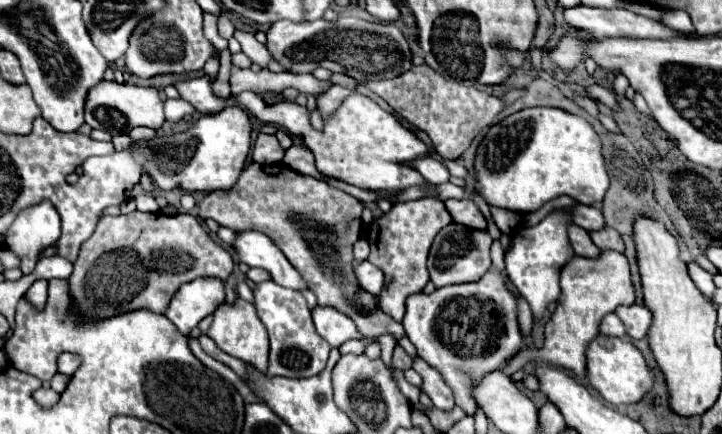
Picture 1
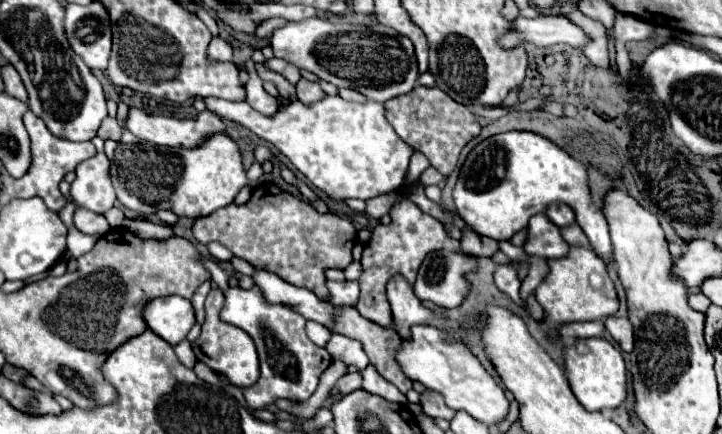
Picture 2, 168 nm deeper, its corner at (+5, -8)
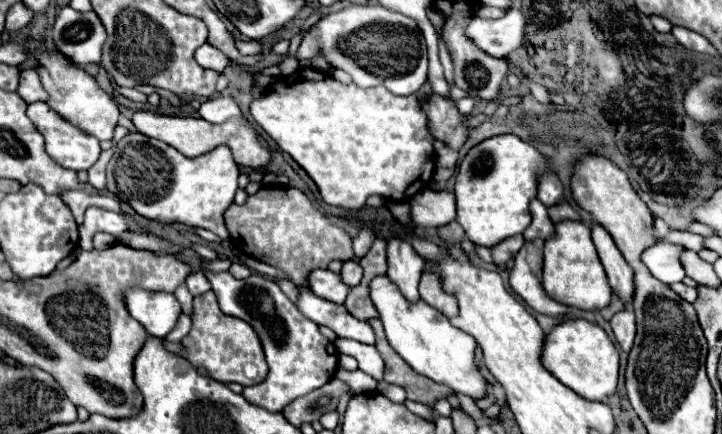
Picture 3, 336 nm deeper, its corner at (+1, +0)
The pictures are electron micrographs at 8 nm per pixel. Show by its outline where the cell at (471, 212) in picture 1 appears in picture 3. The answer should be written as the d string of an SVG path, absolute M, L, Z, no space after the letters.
M520 234L520 236L512 236L512 238L504 240L504 242L500 242L498 246L494 246L494 248L492 248L494 264L504 266L508 260L512 260L512 258L516 256L516 252L522 248L522 244L524 244L524 238L522 238L522 234Z

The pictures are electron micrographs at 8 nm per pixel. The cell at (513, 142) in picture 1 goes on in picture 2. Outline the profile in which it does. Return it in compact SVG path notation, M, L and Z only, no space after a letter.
M510 130L482 140L468 154L460 170L460 178L454 188L454 202L456 212L472 230L494 240L510 240L518 230L526 228L532 216L544 214L554 202L568 204L594 252L604 258L604 262L612 256L606 218L590 194L588 168L542 134Z

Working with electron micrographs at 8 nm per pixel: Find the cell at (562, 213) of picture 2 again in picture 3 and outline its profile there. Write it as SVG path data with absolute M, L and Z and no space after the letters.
M544 172L544 176L540 176L536 198L544 206L554 206L554 204L558 204L562 200L562 194L564 194L564 186L558 180L558 176L552 174L552 172Z

